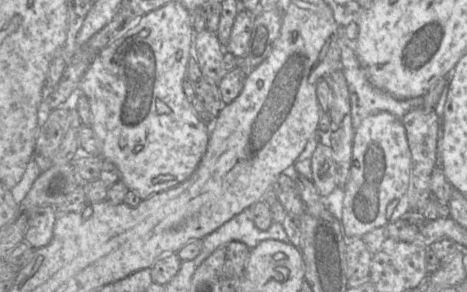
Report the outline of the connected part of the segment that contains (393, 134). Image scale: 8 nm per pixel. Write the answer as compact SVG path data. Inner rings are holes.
M384 111L366 117L354 131L351 167L344 186L341 223L347 238L362 238L369 231L386 227L410 211L408 201L410 171L411 152L401 119Z

